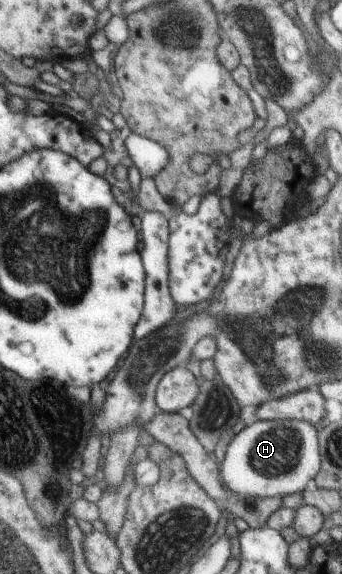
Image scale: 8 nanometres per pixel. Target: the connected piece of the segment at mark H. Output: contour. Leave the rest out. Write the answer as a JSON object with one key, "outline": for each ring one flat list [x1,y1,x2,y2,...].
{"outline":[[285,419,285,420,259,420,252,425,245,426,230,442,226,449,223,461,219,463,220,476,222,484,227,489,228,493,237,493,243,497,251,498,283,498,286,495,293,495,299,491,303,492,309,488,313,481,316,479,316,475,320,470,320,453,319,453,319,426,311,425,309,421,302,421,297,419]]}

